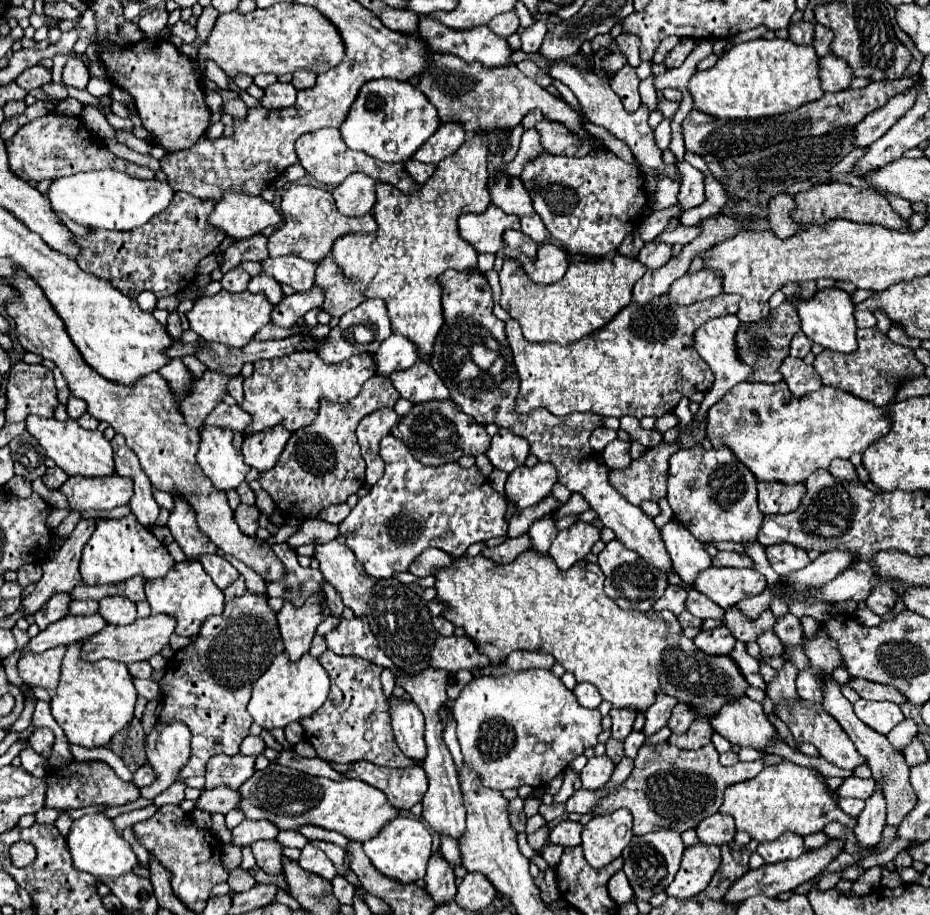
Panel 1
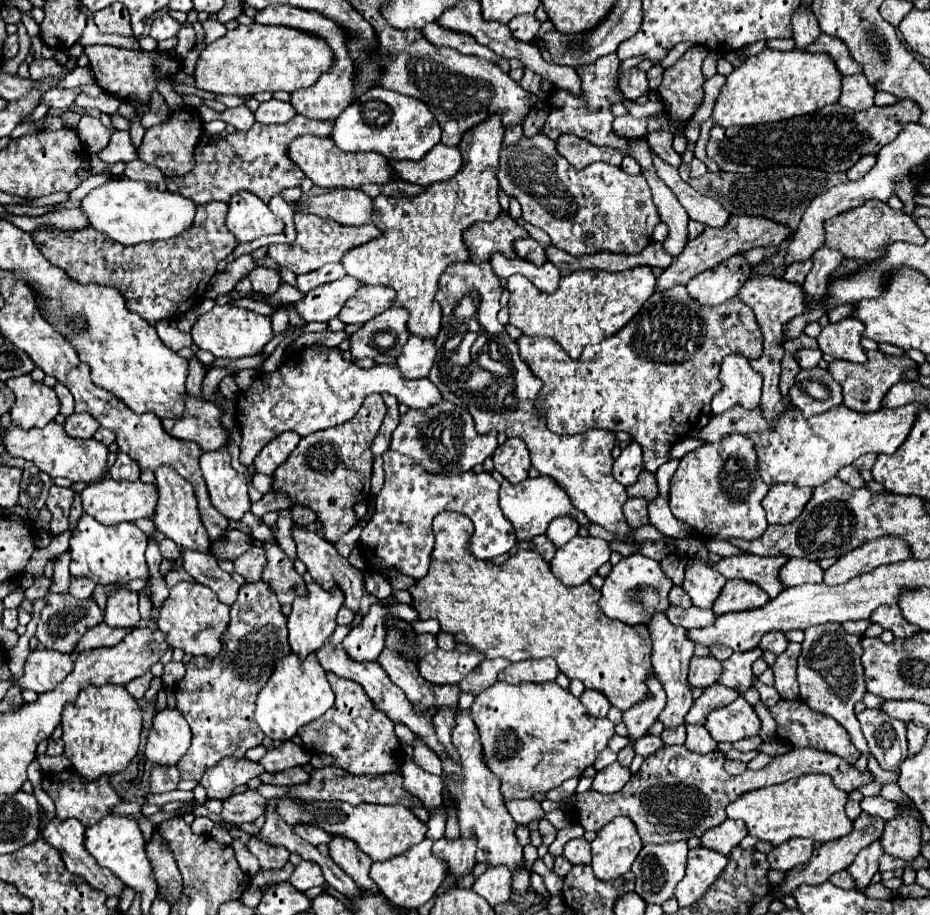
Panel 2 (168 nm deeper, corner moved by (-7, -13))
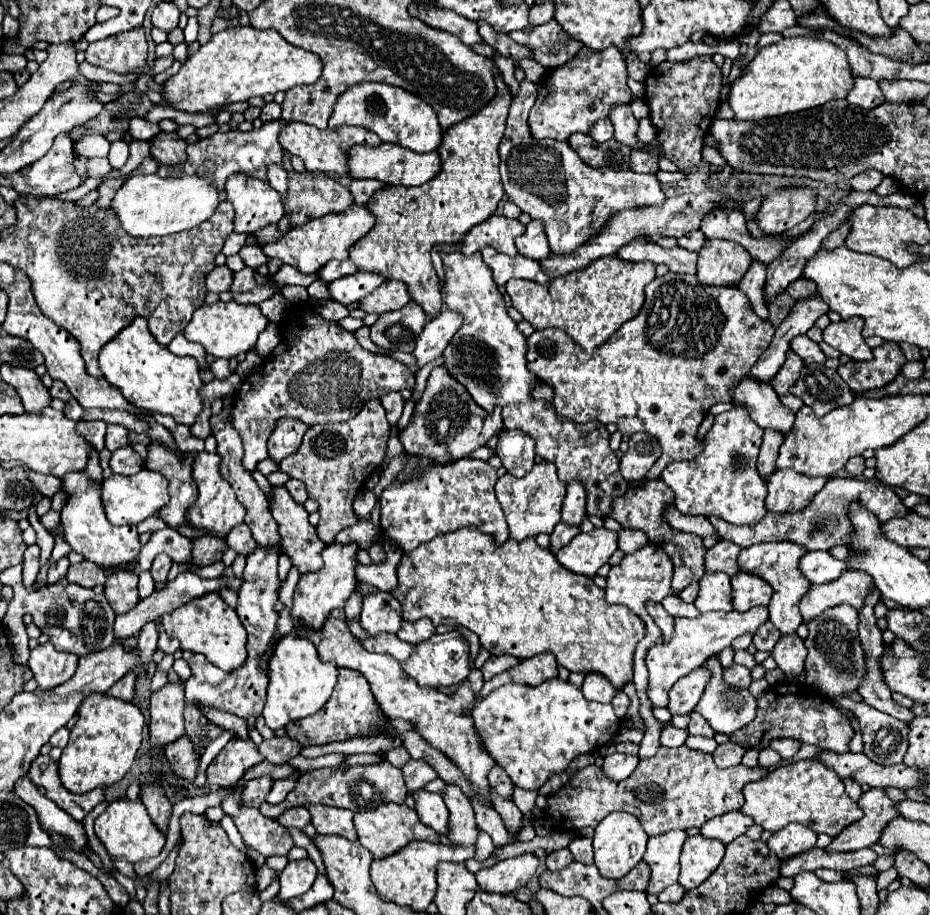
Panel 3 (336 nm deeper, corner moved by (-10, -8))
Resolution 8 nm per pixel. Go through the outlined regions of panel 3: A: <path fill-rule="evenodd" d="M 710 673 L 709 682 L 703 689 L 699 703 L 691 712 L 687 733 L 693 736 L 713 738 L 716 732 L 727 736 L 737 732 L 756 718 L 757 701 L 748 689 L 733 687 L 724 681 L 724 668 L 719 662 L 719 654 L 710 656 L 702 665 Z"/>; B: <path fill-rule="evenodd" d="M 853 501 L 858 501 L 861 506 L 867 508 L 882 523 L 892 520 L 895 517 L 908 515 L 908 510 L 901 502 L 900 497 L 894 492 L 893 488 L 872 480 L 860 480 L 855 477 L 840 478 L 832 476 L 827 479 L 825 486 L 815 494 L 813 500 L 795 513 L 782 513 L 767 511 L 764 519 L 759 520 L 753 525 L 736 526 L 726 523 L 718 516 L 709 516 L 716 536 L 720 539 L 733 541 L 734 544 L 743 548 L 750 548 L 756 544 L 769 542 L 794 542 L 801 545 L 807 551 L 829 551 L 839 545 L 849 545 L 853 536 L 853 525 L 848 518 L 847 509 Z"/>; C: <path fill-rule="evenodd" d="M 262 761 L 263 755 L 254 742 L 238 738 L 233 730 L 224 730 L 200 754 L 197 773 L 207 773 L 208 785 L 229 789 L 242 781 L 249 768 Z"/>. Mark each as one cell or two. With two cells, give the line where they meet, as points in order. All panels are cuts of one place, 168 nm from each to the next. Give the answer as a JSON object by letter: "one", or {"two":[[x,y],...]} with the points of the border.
{"A":{"two":[[694,711],[706,721],[715,732]]},"B":"one","C":{"two":[[237,737],[235,736],[213,758],[208,764],[206,771]]}}

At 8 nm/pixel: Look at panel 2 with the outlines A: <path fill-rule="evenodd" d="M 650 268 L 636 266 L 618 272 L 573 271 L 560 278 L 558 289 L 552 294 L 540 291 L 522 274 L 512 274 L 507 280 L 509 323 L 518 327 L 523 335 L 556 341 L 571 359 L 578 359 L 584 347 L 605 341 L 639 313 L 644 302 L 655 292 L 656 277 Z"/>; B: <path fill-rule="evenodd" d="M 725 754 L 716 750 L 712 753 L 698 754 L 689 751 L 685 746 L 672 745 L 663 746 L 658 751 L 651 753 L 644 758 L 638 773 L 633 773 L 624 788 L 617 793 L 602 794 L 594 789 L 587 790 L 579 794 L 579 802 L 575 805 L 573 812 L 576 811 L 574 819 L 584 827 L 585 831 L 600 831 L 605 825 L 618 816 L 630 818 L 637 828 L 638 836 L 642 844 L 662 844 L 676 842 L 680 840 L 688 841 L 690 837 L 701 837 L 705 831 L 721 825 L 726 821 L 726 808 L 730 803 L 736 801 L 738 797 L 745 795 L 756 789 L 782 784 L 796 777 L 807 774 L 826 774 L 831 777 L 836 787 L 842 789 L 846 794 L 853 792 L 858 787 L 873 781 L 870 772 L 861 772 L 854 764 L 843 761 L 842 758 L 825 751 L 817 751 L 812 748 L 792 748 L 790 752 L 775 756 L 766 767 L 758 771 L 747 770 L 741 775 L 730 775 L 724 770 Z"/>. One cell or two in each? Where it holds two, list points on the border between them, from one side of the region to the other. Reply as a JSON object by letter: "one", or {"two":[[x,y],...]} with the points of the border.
{"A":"one","B":"one"}

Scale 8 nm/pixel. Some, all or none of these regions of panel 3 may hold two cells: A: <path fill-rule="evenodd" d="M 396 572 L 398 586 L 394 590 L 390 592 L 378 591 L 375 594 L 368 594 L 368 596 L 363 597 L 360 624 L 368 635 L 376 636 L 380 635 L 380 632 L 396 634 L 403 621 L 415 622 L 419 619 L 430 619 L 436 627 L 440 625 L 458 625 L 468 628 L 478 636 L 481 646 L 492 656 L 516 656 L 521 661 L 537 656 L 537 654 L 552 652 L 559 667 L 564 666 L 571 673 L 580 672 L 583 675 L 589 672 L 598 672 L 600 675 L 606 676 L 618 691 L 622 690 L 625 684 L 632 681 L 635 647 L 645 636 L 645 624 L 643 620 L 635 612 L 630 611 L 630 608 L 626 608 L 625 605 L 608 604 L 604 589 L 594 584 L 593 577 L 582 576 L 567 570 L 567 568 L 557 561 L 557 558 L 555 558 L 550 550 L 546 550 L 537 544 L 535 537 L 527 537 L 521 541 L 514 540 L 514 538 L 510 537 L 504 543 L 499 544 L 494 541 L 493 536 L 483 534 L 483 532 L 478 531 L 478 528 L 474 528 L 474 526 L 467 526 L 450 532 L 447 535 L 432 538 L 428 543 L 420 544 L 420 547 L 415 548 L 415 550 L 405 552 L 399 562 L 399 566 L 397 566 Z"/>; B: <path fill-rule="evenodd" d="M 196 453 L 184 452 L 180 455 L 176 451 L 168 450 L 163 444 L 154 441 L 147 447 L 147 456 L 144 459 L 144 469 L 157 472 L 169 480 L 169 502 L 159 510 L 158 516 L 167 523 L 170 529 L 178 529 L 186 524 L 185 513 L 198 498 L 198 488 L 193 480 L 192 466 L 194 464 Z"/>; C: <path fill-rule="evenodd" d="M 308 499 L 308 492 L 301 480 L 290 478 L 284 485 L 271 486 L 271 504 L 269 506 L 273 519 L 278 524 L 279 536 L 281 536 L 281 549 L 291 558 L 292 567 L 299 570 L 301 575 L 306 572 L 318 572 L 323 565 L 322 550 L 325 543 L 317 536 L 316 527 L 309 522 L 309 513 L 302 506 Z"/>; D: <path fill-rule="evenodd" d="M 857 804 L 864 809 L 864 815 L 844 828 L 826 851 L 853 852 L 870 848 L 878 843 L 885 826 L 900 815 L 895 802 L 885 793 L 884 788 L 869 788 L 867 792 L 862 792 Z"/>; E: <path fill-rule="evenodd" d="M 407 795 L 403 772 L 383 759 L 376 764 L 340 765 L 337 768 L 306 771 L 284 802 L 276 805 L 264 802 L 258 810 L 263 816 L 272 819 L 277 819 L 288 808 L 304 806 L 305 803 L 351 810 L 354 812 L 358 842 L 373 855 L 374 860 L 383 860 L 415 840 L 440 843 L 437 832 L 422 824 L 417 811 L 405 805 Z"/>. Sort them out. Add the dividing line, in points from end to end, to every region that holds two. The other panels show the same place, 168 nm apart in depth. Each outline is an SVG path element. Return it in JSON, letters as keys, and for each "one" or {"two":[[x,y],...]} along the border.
{"A":{"two":[[389,594],[400,604],[400,615],[404,620]]},"B":"one","C":{"two":[[284,485],[290,496],[301,505]]},"D":"one","E":{"two":[[403,803],[390,802],[373,809],[354,813]]}}

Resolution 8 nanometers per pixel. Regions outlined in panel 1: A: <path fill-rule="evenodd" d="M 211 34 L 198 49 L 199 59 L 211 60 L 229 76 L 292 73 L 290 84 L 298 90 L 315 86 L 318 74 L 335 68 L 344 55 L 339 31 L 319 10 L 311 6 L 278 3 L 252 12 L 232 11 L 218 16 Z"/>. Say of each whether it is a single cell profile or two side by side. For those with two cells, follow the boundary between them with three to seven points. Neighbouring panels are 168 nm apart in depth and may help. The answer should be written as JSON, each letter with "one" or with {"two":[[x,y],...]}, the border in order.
{"A":{"two":[[292,73],[299,67],[304,66],[313,68],[318,73]]}}

